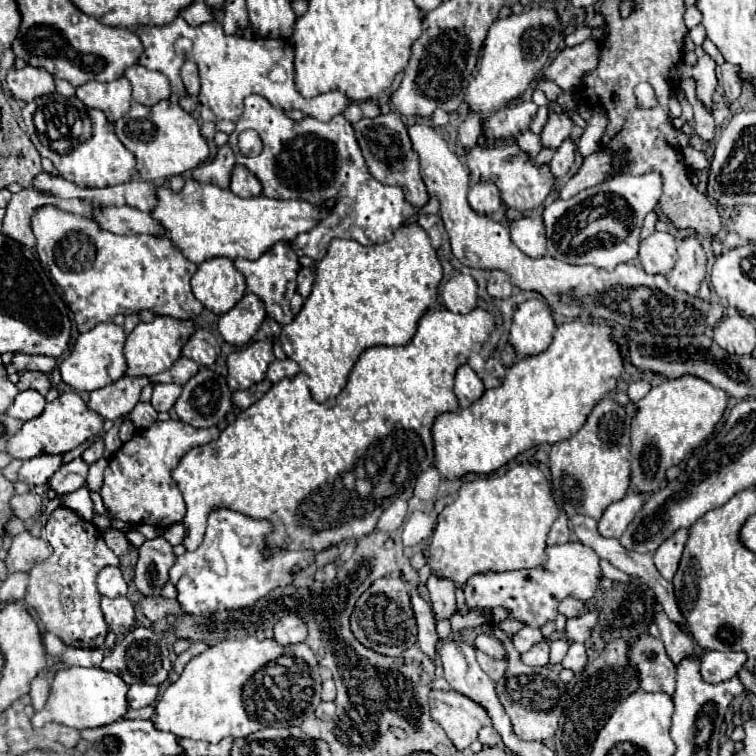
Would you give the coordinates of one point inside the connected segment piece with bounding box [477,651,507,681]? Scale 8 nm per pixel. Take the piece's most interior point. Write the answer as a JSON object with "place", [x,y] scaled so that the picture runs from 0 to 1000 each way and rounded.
{"place":[655,884]}

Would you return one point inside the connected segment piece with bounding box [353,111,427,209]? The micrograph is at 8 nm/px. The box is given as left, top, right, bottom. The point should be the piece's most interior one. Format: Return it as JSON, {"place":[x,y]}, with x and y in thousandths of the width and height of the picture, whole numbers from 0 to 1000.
{"place":[508,187]}

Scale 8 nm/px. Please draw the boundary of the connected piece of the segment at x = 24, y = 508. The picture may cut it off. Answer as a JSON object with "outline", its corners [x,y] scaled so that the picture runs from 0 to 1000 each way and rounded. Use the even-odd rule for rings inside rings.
{"outline":[[[36,652],[36,655],[20,655],[15,660],[15,673],[25,687],[38,687],[49,684],[54,679],[54,657],[49,652]]]}

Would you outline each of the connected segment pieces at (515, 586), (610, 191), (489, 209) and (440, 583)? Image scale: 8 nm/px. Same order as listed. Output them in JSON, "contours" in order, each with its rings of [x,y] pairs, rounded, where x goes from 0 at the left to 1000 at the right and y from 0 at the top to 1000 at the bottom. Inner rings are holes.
{"contours":[[[[769,716],[724,724],[724,742],[708,753],[684,753],[665,758],[631,758],[615,774],[615,795],[620,803],[668,803],[673,813],[694,821],[700,829],[716,829],[724,821],[731,821],[737,813],[737,800],[745,790],[763,790],[769,795],[784,792],[795,769],[792,737],[784,726],[776,726]]],[[[851,229],[845,234],[819,231],[798,239],[795,245],[779,247],[755,263],[734,263],[718,279],[718,295],[724,306],[724,335],[755,351],[787,351],[803,358],[813,356],[819,348],[837,345],[845,329],[845,306],[848,306],[851,290],[858,279],[869,274],[874,250],[877,250],[877,237],[872,234],[872,229]]],[[[631,242],[620,253],[620,271],[634,284],[652,284],[663,274],[660,253],[652,242]]],[[[570,758],[565,766],[565,779],[575,819],[597,816],[602,808],[602,771],[591,769],[591,763],[581,763],[581,758]]]]}

